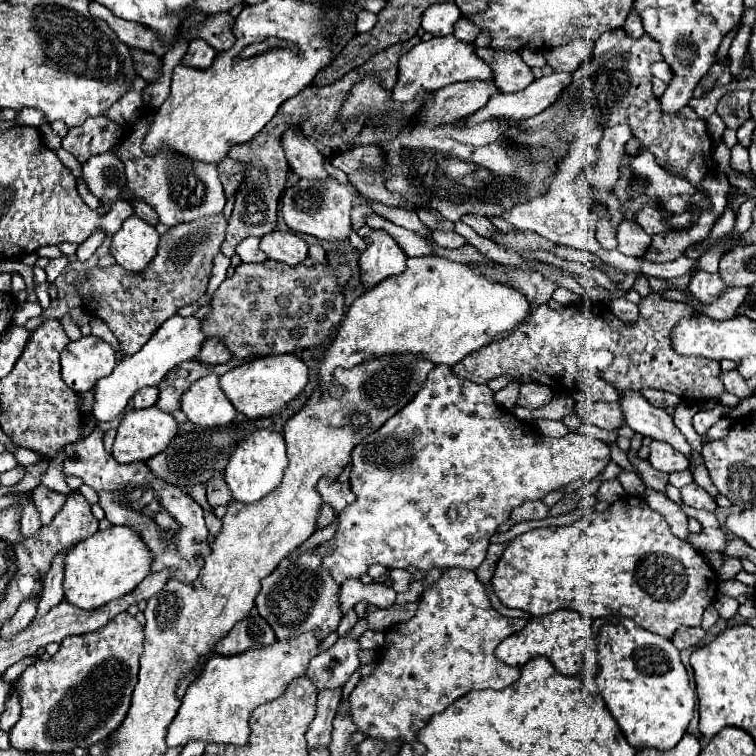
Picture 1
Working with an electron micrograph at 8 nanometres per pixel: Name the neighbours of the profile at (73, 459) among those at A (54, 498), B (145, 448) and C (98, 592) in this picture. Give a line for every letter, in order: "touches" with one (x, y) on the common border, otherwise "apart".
A: apart
B: touches (125, 463)
C: touches (141, 538)

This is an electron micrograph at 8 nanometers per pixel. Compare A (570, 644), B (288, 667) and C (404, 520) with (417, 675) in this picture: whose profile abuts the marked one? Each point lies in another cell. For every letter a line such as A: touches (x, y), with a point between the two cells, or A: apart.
A: touches (500, 642)
B: apart
C: touches (460, 566)

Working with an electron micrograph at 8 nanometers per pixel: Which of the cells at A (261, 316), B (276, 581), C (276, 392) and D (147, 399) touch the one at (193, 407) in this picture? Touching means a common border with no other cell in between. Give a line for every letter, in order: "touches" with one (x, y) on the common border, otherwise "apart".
A: apart
B: apart
C: touches (227, 396)
D: apart

